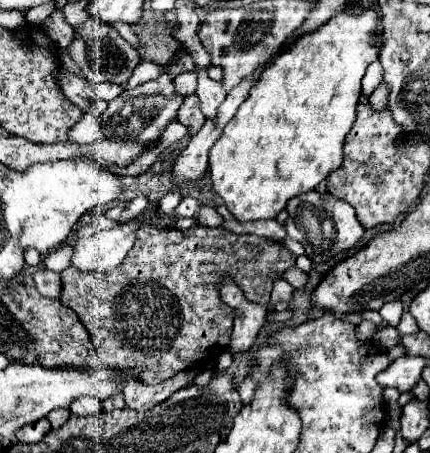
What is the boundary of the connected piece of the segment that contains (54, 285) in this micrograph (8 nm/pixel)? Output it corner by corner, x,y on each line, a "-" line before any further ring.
43,268
33,274
33,280
35,280
35,288
39,290
39,294
47,298
59,298
61,294
61,274
59,272

